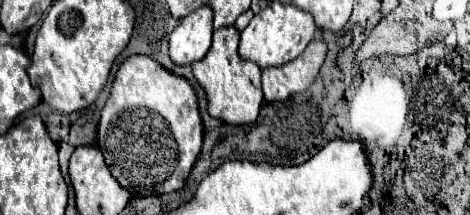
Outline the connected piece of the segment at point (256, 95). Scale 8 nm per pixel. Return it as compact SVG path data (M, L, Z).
M221 27L213 33L213 45L207 51L207 55L193 63L193 75L207 91L209 115L229 125L255 123L259 107L263 105L261 67L257 67L257 63L253 61L241 59L237 53L237 45L239 45L237 27Z

